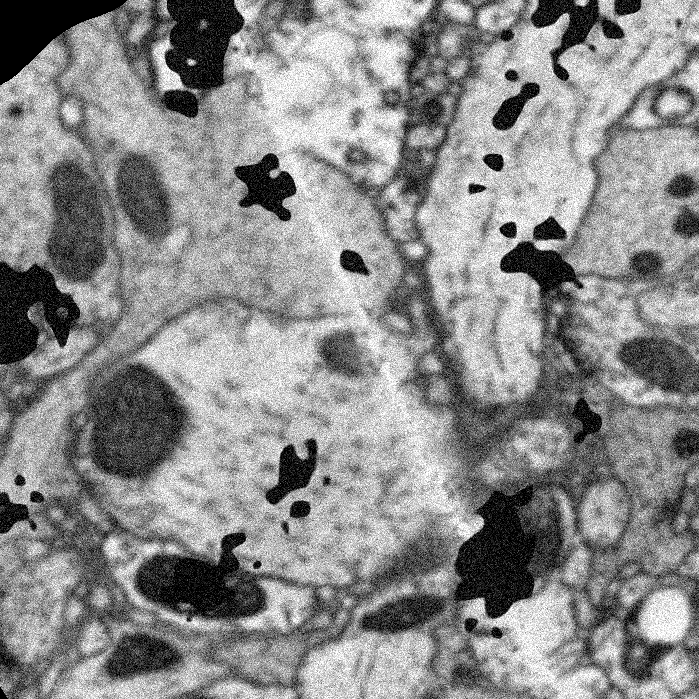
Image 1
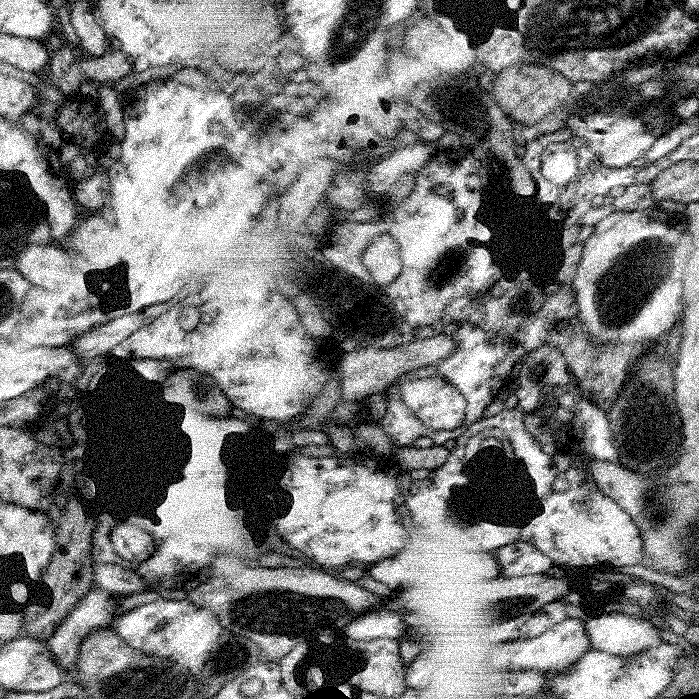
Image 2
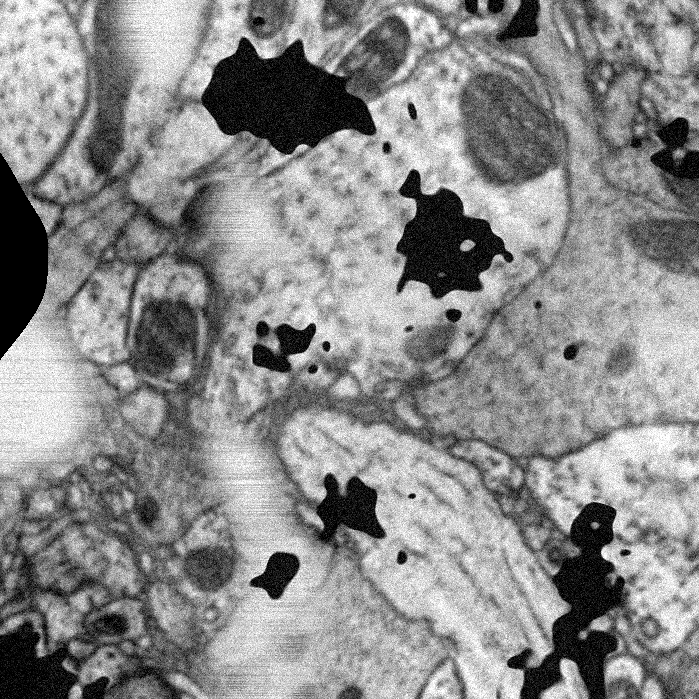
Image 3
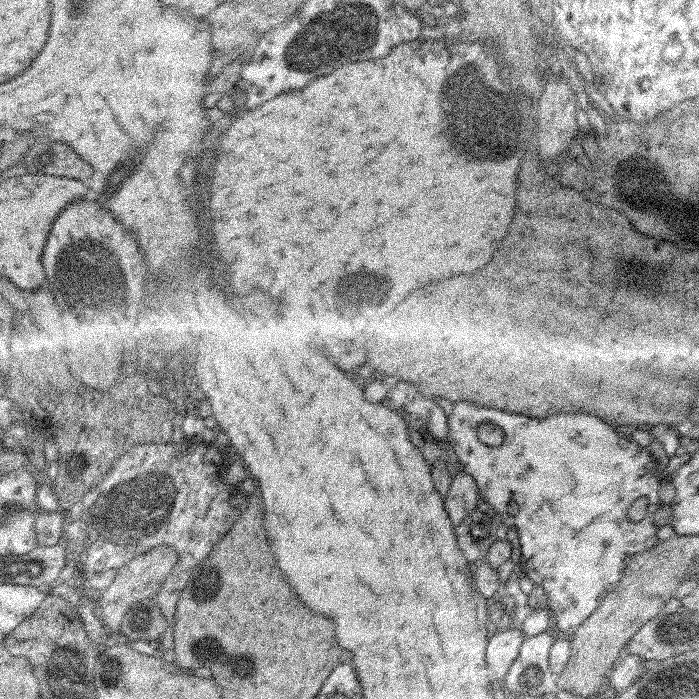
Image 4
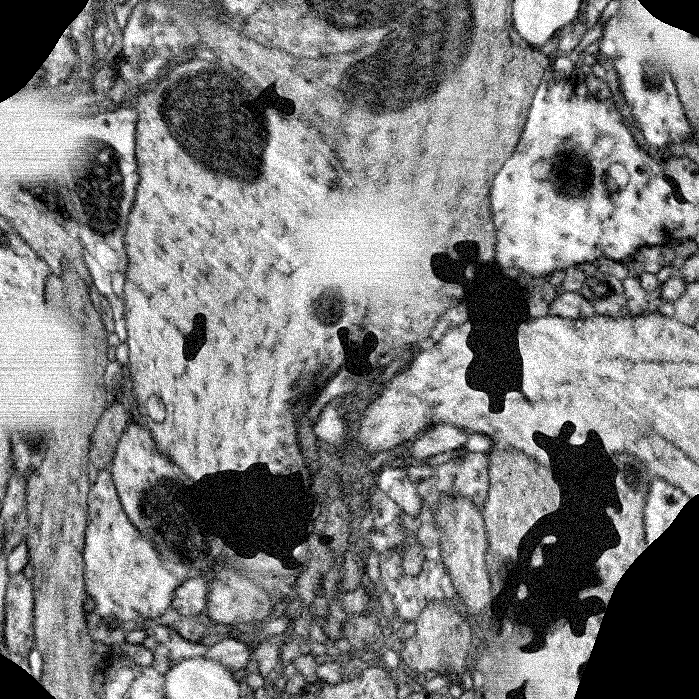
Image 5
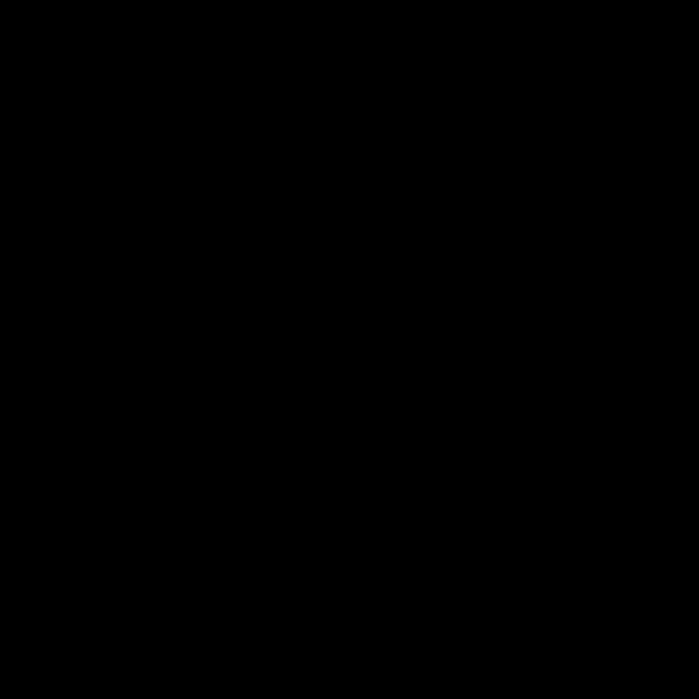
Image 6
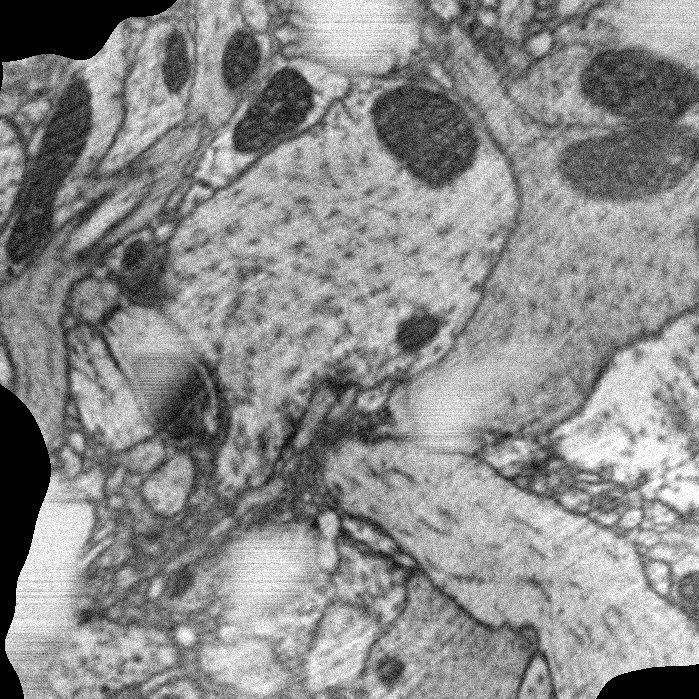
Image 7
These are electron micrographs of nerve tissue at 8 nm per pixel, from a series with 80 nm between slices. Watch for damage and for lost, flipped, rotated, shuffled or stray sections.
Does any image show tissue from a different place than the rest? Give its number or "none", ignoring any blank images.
2

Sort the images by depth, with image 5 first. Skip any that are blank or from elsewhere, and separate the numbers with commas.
5, 7, 3, 1, 4

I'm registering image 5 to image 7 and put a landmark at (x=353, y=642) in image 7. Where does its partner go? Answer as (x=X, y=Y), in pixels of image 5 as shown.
(x=472, y=564)

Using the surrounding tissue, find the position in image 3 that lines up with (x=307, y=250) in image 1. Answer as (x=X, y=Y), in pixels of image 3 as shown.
(x=536, y=367)

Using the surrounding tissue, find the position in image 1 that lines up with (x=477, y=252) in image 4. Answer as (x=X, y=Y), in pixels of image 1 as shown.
(x=218, y=311)

